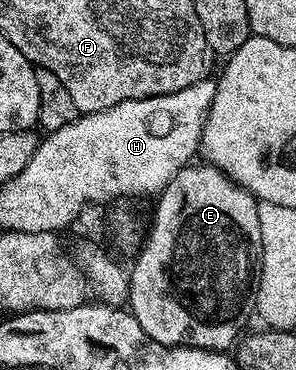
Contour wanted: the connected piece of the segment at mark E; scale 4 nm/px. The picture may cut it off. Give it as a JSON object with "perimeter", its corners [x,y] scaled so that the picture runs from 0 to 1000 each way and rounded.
{"perimeter":[[[645,443],[622,451],[608,465],[595,465],[588,484],[530,527],[527,543],[534,543],[534,559],[520,568],[520,592],[500,600],[500,630],[490,635],[486,651],[463,678],[463,686],[470,684],[466,700],[456,703],[453,719],[443,716],[436,722],[439,803],[432,835],[473,876],[473,886],[486,886],[493,905],[541,930],[554,930],[557,935],[645,935],[666,946],[764,951],[807,922],[811,905],[834,889],[834,884],[828,886],[831,868],[841,865],[845,849],[851,859],[865,838],[858,800],[872,792],[878,686],[861,668],[858,676],[845,668],[845,654],[831,643],[851,643],[851,649],[878,646],[875,543],[828,503],[804,503],[791,495],[753,459],[733,459],[706,443],[669,446]]]}

